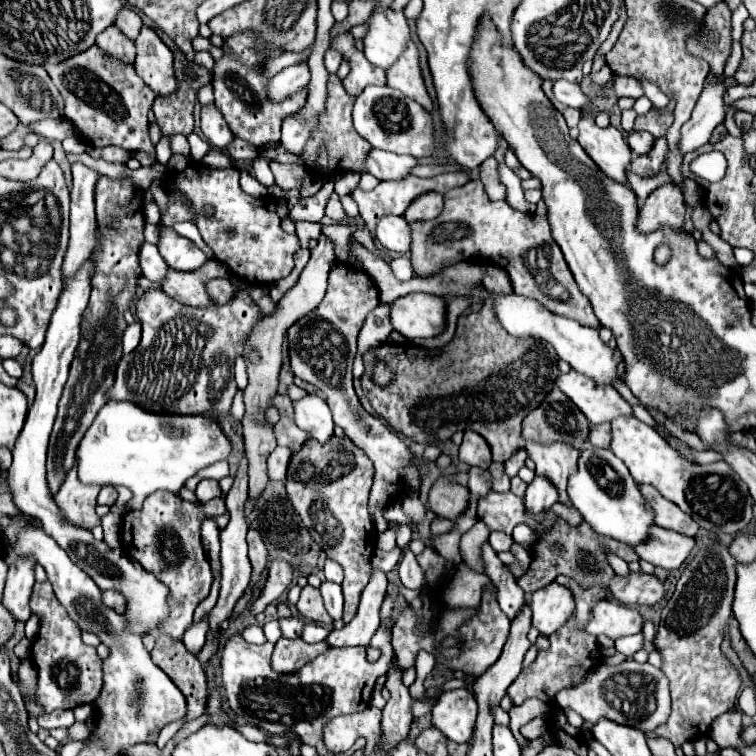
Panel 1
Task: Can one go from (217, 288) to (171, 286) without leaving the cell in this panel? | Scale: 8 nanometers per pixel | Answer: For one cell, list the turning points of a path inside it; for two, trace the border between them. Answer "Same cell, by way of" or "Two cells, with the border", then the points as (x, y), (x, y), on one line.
Two cells, with the border (217, 305), (217, 302), (214, 299), (211, 299), (211, 296), (207, 291), (206, 285), (212, 279), (217, 279), (221, 277), (231, 277)

